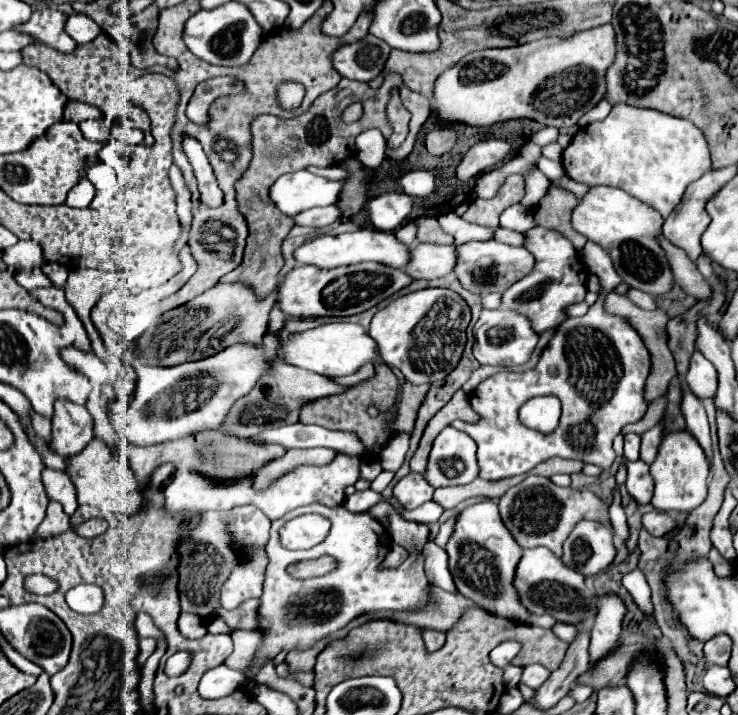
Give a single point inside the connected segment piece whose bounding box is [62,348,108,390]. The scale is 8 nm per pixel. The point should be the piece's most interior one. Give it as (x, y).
(88, 363)

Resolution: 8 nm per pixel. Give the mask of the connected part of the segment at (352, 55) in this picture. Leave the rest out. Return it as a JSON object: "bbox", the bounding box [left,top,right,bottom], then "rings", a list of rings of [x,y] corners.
{"bbox":[332,34,392,82],"rings":[[[366,34],[354,44],[338,46],[332,54],[332,64],[342,78],[370,82],[382,72],[390,50],[392,48],[388,48],[382,40]]]}

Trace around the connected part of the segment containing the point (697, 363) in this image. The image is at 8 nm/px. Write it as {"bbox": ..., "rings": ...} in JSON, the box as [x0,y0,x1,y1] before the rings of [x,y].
{"bbox":[686,348,718,400],"rings":[[[698,348],[694,350],[692,360],[690,360],[690,370],[686,374],[686,384],[700,400],[702,398],[712,398],[716,394],[718,372],[716,372],[714,364],[710,364],[710,360],[706,360],[706,356],[702,356],[702,352],[698,352]]]}

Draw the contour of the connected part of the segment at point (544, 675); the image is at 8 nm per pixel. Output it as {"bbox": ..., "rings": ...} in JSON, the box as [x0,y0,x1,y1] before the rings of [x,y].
{"bbox":[522,664,550,688],"rings":[[[532,664],[532,666],[526,666],[524,668],[524,674],[522,674],[522,684],[530,686],[530,688],[540,688],[546,680],[550,678],[550,670],[540,666],[540,664]]]}

